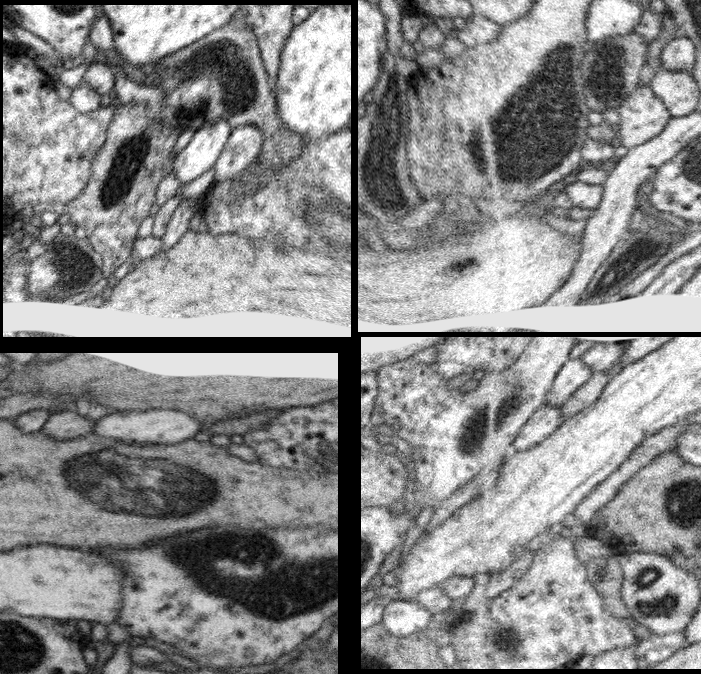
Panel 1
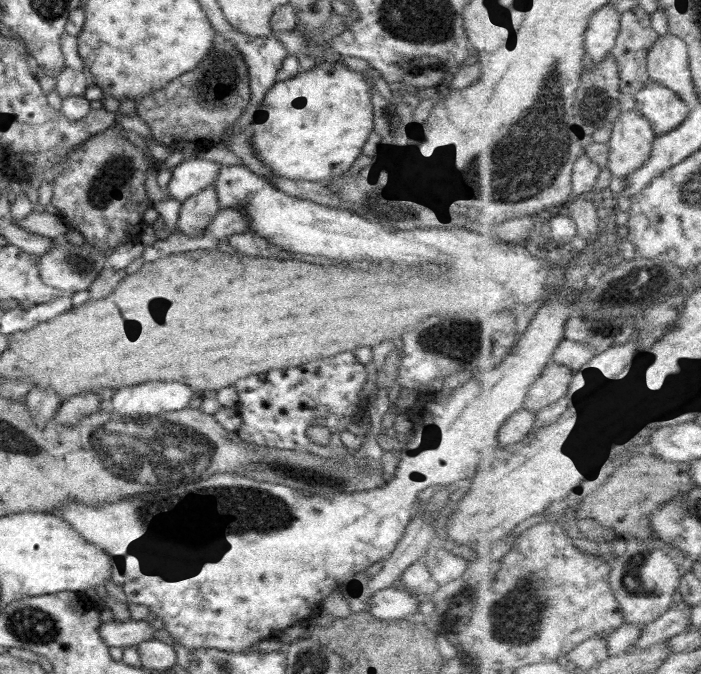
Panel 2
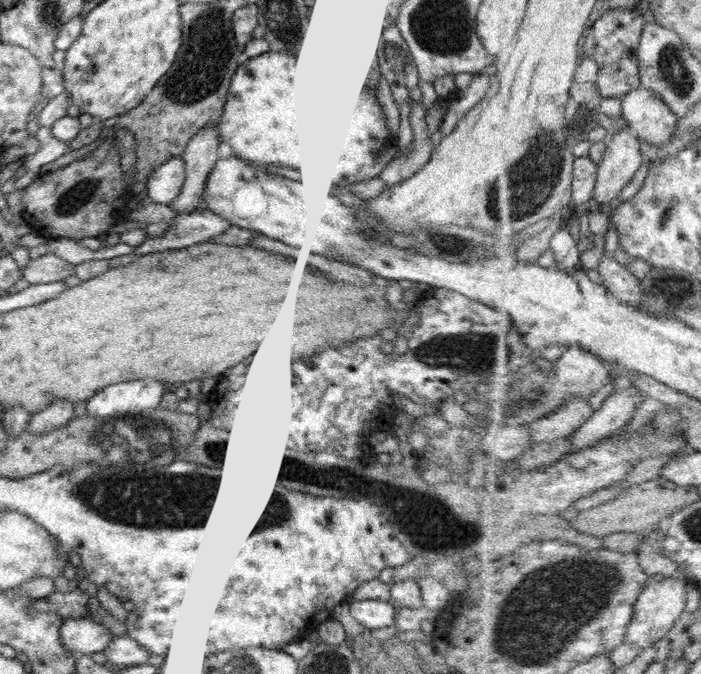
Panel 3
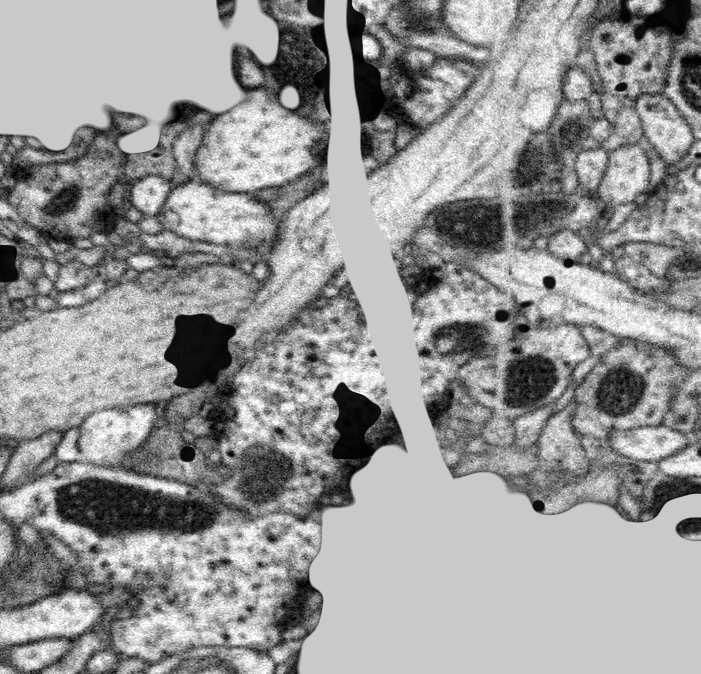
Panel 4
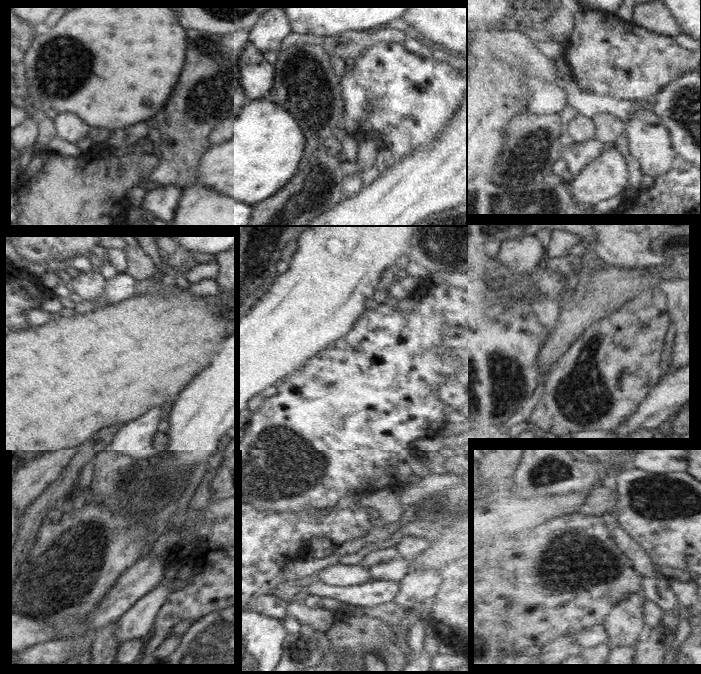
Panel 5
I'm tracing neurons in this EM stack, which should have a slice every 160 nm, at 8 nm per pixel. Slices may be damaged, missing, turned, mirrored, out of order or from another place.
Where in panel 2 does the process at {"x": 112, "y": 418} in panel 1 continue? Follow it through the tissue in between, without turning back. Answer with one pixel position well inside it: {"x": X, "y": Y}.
{"x": 155, "y": 400}

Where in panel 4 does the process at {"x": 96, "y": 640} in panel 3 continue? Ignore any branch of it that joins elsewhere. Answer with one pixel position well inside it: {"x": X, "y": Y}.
{"x": 33, "y": 657}

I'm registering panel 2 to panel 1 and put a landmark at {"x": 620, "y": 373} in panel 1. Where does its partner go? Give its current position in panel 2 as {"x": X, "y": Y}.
{"x": 615, "y": 371}

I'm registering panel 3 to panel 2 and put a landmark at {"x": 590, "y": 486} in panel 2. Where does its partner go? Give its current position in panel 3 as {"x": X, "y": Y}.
{"x": 622, "y": 505}

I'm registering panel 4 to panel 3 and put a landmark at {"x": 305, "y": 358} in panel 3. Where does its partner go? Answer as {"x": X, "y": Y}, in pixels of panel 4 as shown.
{"x": 270, "y": 364}

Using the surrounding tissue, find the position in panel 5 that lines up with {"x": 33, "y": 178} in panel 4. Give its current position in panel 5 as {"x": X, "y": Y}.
{"x": 55, "y": 178}

